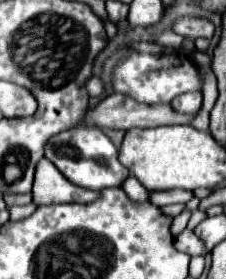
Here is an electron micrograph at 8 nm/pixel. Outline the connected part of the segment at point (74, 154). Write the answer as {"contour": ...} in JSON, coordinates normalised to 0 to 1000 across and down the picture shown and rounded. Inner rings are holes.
{"contour":[[[332,455],[243,484],[199,520],[199,563],[332,663],[376,677],[473,677],[473,670],[535,670],[544,649],[571,634],[562,599],[527,584],[527,534],[500,505],[429,455]]]}

